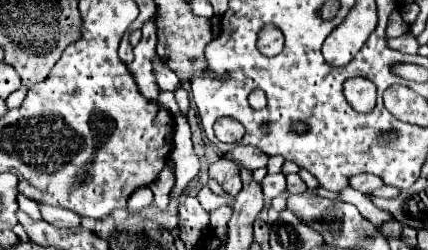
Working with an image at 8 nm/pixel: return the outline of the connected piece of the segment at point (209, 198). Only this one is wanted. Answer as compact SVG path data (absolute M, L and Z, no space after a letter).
M205 185L205 187L201 187L201 191L197 193L197 199L199 199L199 203L205 207L205 211L217 209L217 207L221 207L221 205L229 205L229 201L227 201L225 197L215 195L207 185Z

